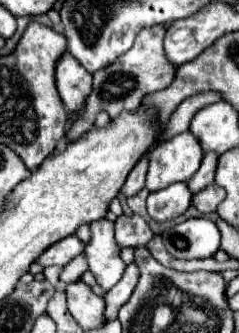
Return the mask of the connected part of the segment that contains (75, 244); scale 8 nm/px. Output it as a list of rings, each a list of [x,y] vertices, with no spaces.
[[[68,235],[60,241],[56,241],[54,245],[50,245],[36,263],[40,263],[42,267],[48,265],[68,265],[76,255],[80,255],[84,251],[84,243],[76,237],[76,235]]]

